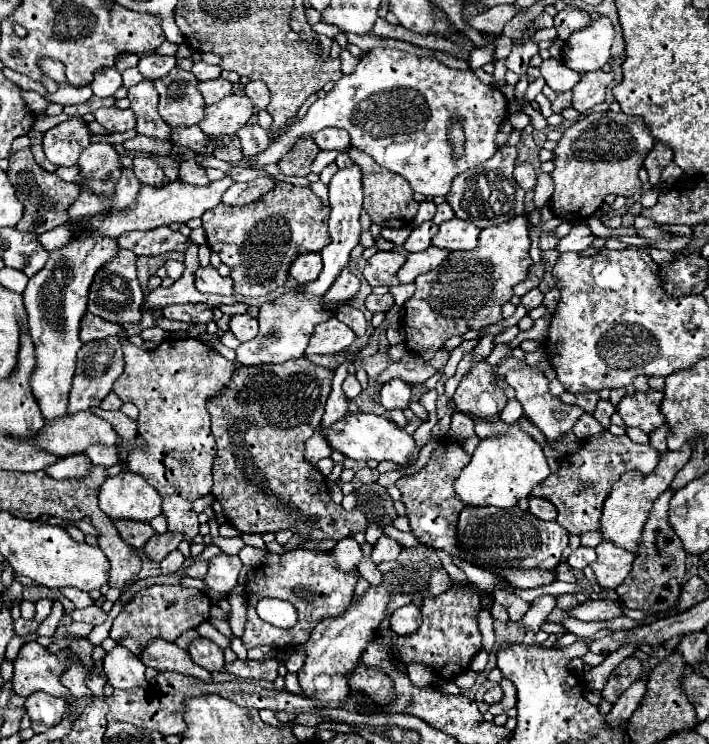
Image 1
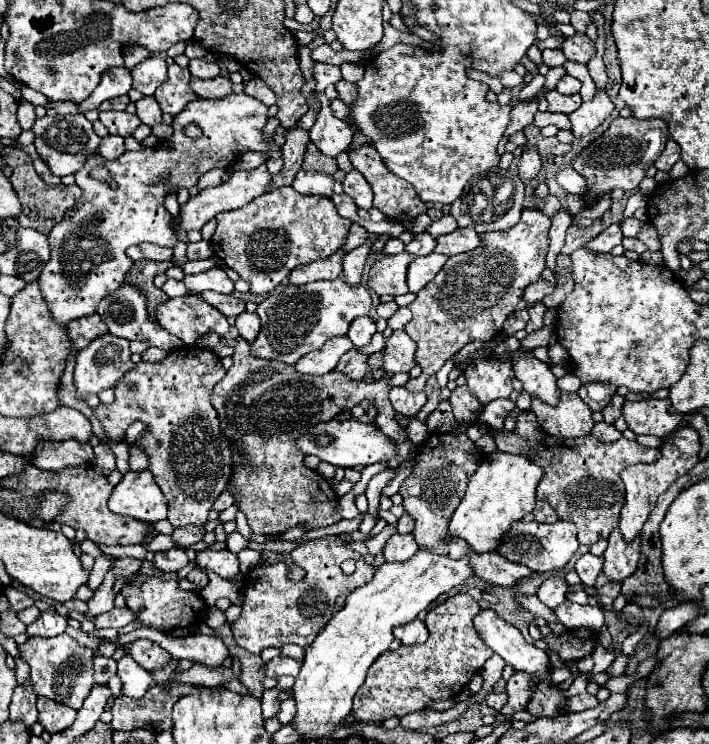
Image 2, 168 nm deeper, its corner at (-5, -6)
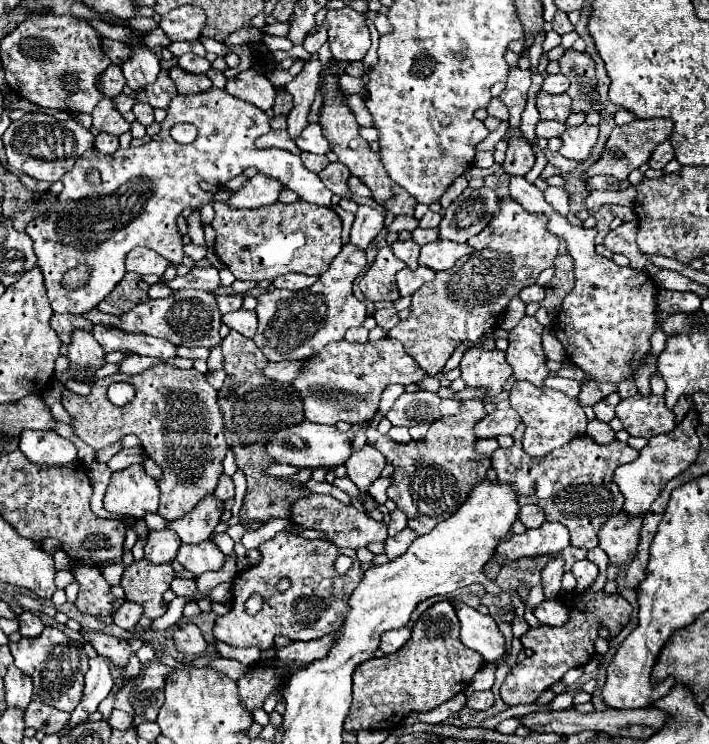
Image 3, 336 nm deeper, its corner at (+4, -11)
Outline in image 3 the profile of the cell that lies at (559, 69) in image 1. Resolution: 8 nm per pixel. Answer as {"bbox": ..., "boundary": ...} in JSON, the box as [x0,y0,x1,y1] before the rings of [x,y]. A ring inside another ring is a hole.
{"bbox":[542,73,568,93],"boundary":[[[558,73],[558,75],[546,75],[544,77],[544,83],[542,83],[542,91],[546,91],[546,93],[564,93],[568,89],[568,79],[562,75],[562,73]]]}

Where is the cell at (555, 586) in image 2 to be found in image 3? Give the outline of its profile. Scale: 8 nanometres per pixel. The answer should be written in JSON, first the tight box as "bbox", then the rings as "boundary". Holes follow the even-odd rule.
{"bbox":[542,555,564,599],"boundary":[[[556,555],[550,559],[550,563],[542,569],[542,583],[544,583],[544,595],[546,599],[554,599],[560,591],[560,579],[564,575],[564,559]]]}

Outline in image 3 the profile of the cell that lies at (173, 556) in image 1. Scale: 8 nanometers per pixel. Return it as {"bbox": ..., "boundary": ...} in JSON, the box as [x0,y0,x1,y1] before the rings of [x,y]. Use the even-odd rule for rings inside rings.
{"bbox":[144,529,180,563],"boundary":[[[162,529],[162,531],[150,531],[148,543],[144,547],[148,561],[152,563],[168,563],[176,557],[180,539],[174,531]]]}

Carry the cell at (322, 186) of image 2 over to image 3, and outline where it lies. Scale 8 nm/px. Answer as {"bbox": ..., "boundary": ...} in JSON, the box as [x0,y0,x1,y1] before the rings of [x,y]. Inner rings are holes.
{"bbox":[26,87,332,315],"boundary":[[[210,87],[208,91],[196,93],[196,95],[176,95],[170,101],[166,111],[168,111],[168,115],[160,123],[160,127],[162,127],[160,133],[154,135],[152,141],[146,145],[118,149],[112,155],[104,155],[98,149],[88,149],[80,159],[76,159],[74,167],[68,173],[64,173],[64,177],[60,179],[64,183],[64,189],[58,195],[56,203],[48,207],[52,211],[46,211],[40,219],[34,219],[26,225],[26,233],[34,241],[34,253],[38,257],[38,267],[44,273],[44,285],[46,285],[48,299],[50,299],[54,313],[82,315],[82,311],[94,309],[96,303],[100,303],[126,275],[124,259],[134,247],[141,246],[154,249],[156,253],[160,253],[170,263],[180,265],[184,251],[182,251],[182,235],[178,231],[176,219],[180,217],[180,213],[184,209],[202,209],[204,205],[214,201],[214,193],[202,191],[198,185],[200,181],[208,181],[214,187],[222,187],[230,179],[244,173],[244,169],[256,167],[260,173],[270,175],[270,177],[286,183],[286,187],[292,189],[294,193],[298,193],[300,199],[310,201],[314,205],[330,205],[332,191],[324,187],[324,183],[320,181],[320,177],[316,173],[308,171],[302,165],[298,155],[292,155],[290,151],[276,147],[256,148],[254,141],[260,135],[270,131],[268,115],[262,109],[258,109],[256,105],[240,101],[222,89]],[[176,123],[192,123],[198,129],[196,141],[190,145],[180,145],[180,143],[172,141],[170,129]],[[90,169],[96,169],[100,173],[100,179],[102,179],[100,185],[94,185],[88,181]],[[80,263],[90,267],[90,279],[82,289],[66,291],[60,281],[68,269],[72,269]]]}

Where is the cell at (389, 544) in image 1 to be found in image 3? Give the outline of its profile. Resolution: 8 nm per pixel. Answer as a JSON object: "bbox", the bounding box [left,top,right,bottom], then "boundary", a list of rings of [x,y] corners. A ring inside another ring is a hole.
{"bbox":[384,527,418,559],"boundary":[[[406,527],[404,531],[400,531],[400,533],[394,535],[394,537],[388,537],[388,541],[384,543],[384,547],[386,547],[386,555],[388,555],[390,559],[400,557],[402,553],[408,551],[408,547],[412,545],[412,541],[414,541],[416,537],[418,537],[416,531],[412,531],[410,527]]]}

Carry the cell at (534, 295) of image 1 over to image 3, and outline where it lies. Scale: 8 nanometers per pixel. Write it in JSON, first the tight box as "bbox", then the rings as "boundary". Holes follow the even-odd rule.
{"bbox":[506,317,548,385],"boundary":[[[524,317],[510,331],[510,345],[506,349],[506,359],[514,369],[516,379],[524,379],[538,385],[548,377],[546,355],[542,349],[542,331],[544,327],[536,321],[536,317]]]}

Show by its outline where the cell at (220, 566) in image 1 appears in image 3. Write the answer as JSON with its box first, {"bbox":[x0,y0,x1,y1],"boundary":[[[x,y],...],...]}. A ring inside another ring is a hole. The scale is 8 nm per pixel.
{"bbox":[176,539,224,577],"boundary":[[[212,539],[202,541],[198,545],[180,543],[176,559],[196,577],[206,571],[218,571],[224,565],[224,553],[214,545]]]}

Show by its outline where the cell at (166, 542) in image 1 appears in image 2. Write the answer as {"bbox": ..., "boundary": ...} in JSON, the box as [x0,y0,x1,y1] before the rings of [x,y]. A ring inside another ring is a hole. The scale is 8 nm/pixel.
{"bbox":[171,526,205,548],"boundary":[[[183,526],[183,528],[175,528],[171,534],[171,540],[175,542],[175,548],[189,548],[193,544],[197,544],[203,538],[205,530],[201,526]]]}

